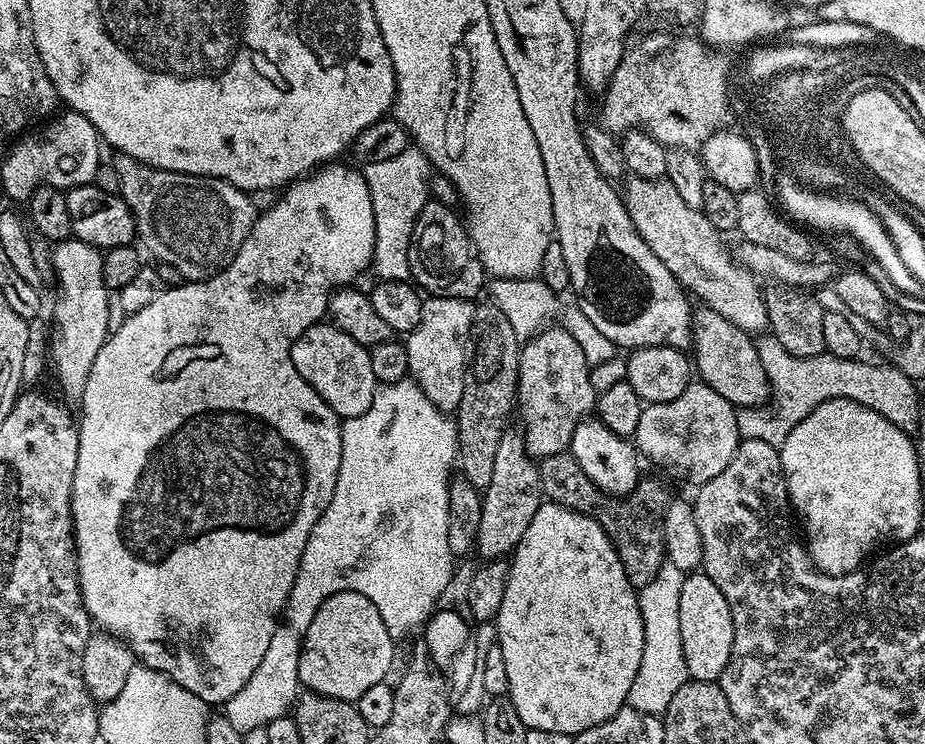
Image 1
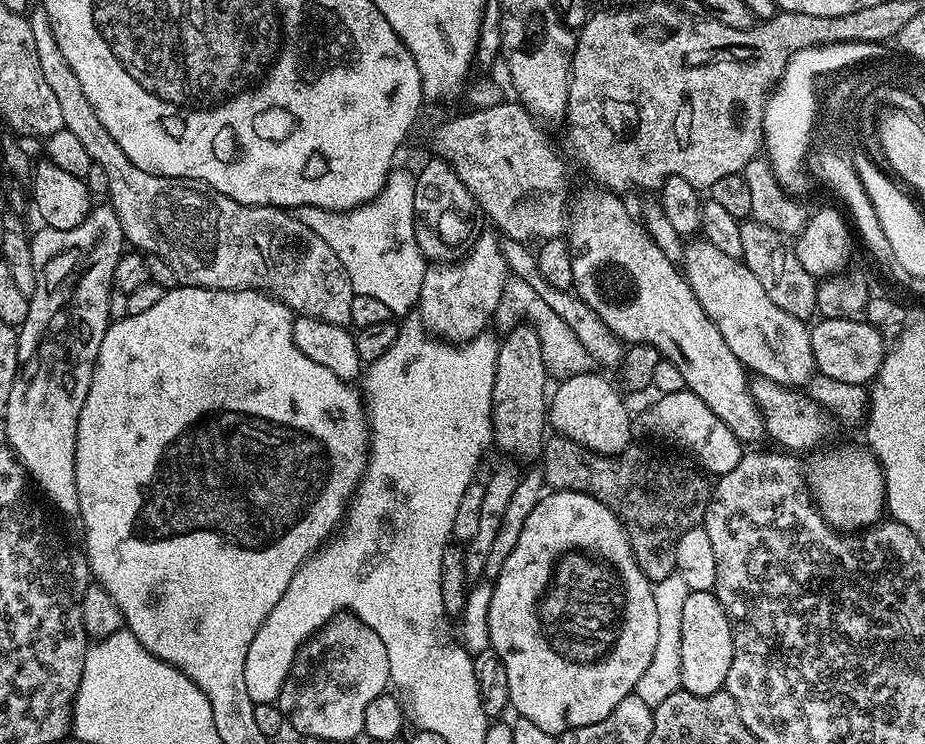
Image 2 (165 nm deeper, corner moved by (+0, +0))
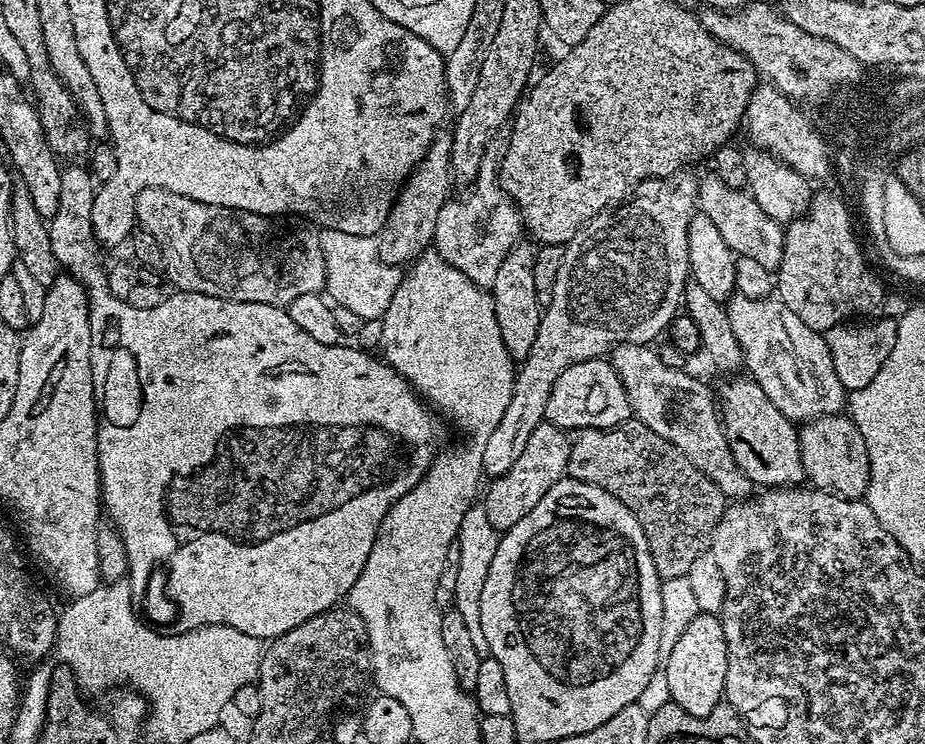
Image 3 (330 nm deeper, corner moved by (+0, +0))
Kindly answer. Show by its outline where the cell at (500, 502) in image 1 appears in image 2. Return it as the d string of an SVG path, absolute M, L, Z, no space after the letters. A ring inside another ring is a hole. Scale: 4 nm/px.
M519 323L506 332L505 338L496 348L496 369L494 370L494 394L492 395L492 431L494 444L504 452L513 452L524 460L541 455L546 439L546 392L544 387L550 381L550 373L544 364L542 343L529 323Z

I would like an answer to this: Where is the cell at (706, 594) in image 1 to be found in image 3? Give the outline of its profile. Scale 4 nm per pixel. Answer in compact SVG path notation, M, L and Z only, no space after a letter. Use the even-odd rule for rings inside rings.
M701 612L682 630L674 650L667 653L662 664L664 684L670 686L671 703L682 706L686 714L705 716L724 700L724 683L728 669L728 647L726 634L722 630L719 615Z

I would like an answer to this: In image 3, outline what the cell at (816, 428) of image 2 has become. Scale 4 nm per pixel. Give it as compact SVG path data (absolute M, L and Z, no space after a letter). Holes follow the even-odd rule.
M851 415L823 416L817 420L807 421L799 429L802 464L807 483L821 492L833 492L847 500L858 500L868 495L870 482L870 454L866 450L866 438L862 438L862 430L852 420Z

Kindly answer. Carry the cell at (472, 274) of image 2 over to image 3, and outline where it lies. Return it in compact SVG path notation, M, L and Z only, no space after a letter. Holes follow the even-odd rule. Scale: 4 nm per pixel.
M485 158L480 163L479 172L473 177L470 187L472 188L464 198L449 199L448 203L442 206L434 227L432 243L435 252L445 262L466 274L470 282L488 290L498 275L498 266L502 266L502 260L518 242L522 221L515 202L501 186L499 163L495 159Z

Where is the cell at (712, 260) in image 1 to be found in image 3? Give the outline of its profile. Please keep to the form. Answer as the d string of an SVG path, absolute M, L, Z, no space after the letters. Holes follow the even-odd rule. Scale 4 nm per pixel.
M736 294L727 301L726 307L734 335L741 344L747 375L758 386L762 386L762 390L766 390L766 398L770 398L770 402L782 410L786 419L807 422L823 416L839 416L845 411L846 391L838 380L834 359L821 333L810 330L810 326L806 326L806 322L802 322L802 318L798 318L798 314L794 314L794 310L790 310L790 306L786 306L779 298L755 300Z

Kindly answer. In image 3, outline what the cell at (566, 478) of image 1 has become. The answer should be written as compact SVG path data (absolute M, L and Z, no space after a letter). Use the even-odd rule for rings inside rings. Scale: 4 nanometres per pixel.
M635 418L625 420L616 428L575 429L570 436L570 458L568 459L567 475L578 482L598 486L602 490L606 490L606 494L614 494L614 498L618 498L618 502L622 502L622 506L626 506L626 510L630 510L630 514L634 514L634 518L638 518L638 526L642 526L642 530L646 534L650 554L654 558L654 566L658 570L661 581L687 576L690 566L697 561L703 552L711 549L712 535L716 533L716 528L720 525L720 519L726 507L726 498L722 494L722 490L718 490L718 486L706 474L702 474L702 470L698 470L698 466L694 466L694 462L690 462L690 458L686 454L682 454L682 450L678 450L678 446L666 442L666 438L654 434L654 430L650 430L650 426L646 426L641 420Z

